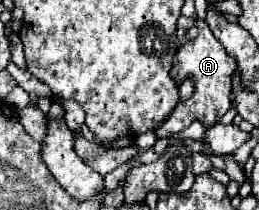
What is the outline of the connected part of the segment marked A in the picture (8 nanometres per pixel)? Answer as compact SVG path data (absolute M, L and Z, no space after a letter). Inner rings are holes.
M196 20L196 28L198 28L198 36L192 42L186 42L178 54L176 54L176 64L178 64L178 72L170 72L170 76L178 82L184 80L192 80L194 82L194 92L188 100L180 102L174 110L174 114L156 128L156 138L168 138L172 134L182 132L184 128L190 126L190 122L198 120L206 126L214 126L230 108L232 108L232 70L236 68L236 60L230 58L222 44L214 38L214 34L210 32L210 28L206 26L204 20Z

